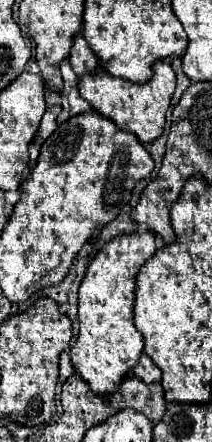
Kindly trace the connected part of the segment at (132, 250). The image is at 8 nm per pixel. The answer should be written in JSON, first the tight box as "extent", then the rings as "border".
{"extent":[70,230,156,394],"border":[[[146,230],[142,234],[120,234],[104,244],[104,248],[88,264],[78,290],[80,334],[70,350],[70,358],[78,374],[96,394],[110,394],[120,380],[138,364],[144,350],[144,336],[134,326],[134,276],[138,268],[156,252],[156,236]]]}

